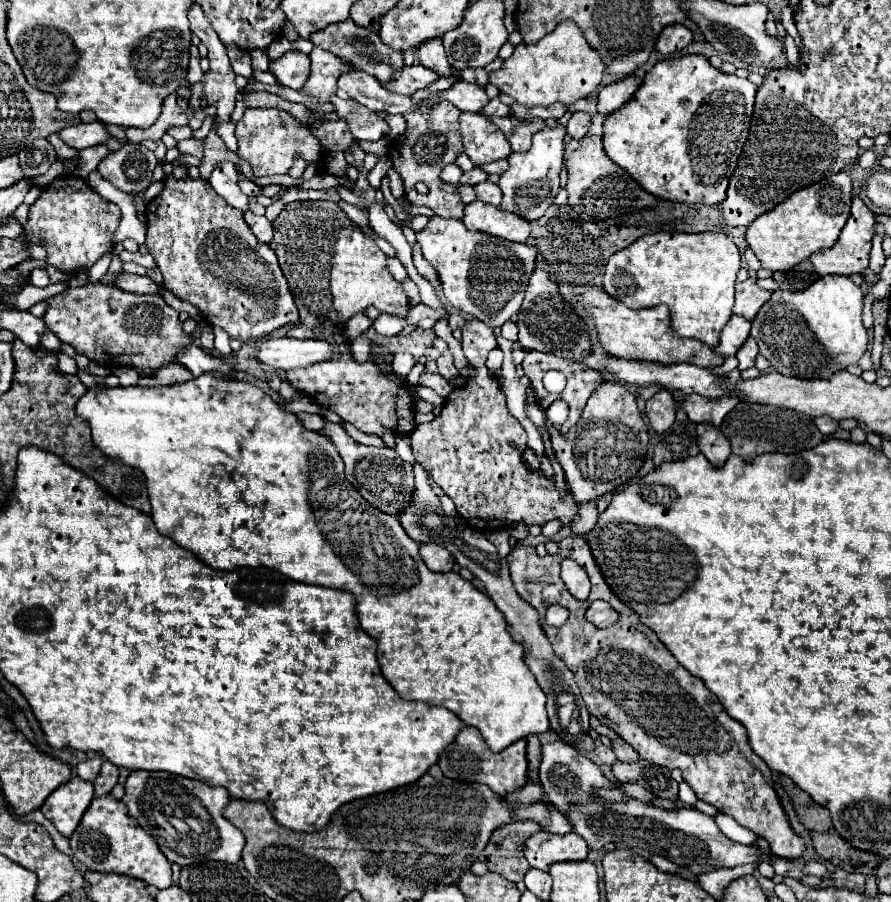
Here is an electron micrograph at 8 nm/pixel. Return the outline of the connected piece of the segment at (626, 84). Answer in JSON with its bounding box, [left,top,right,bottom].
[596,76,642,116]

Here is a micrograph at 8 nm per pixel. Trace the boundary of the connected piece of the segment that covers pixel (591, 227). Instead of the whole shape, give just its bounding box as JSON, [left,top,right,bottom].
[528,136,688,286]

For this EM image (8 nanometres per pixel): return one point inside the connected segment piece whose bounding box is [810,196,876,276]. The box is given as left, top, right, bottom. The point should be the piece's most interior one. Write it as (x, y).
(849, 255)

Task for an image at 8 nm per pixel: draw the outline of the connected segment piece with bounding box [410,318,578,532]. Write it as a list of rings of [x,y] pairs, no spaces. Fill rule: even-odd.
[[[468,318],[462,328],[462,348],[464,348],[464,354],[466,354],[470,366],[474,366],[476,374],[464,386],[458,386],[452,390],[452,394],[446,398],[444,408],[438,418],[434,418],[428,424],[418,424],[416,430],[410,434],[414,458],[432,474],[434,482],[456,504],[458,514],[474,530],[486,532],[486,530],[496,530],[496,528],[508,528],[514,522],[524,522],[528,526],[532,526],[532,524],[542,526],[554,518],[560,518],[564,524],[568,524],[574,518],[574,514],[578,512],[578,504],[574,502],[574,498],[570,494],[562,502],[558,490],[554,488],[554,480],[544,478],[544,474],[540,470],[530,470],[522,462],[522,450],[526,448],[526,430],[508,412],[506,396],[500,390],[498,380],[484,366],[488,352],[492,348],[496,348],[492,328],[488,328],[486,324],[482,324],[476,318]]]

